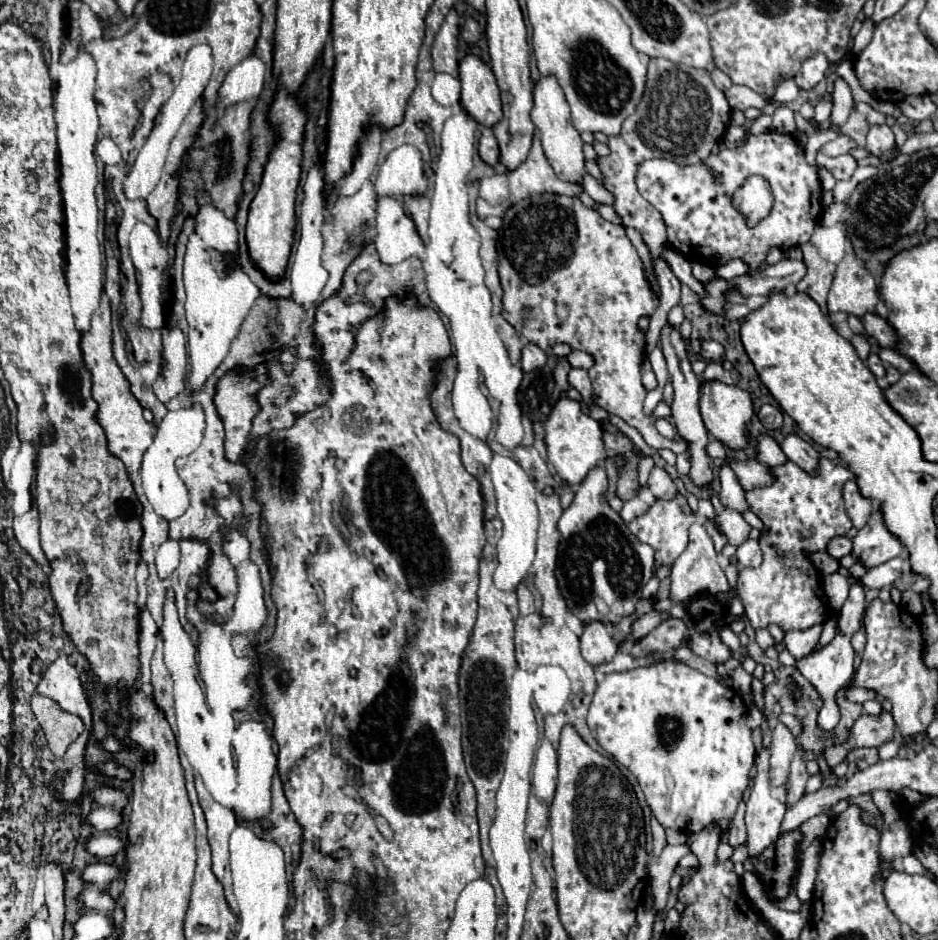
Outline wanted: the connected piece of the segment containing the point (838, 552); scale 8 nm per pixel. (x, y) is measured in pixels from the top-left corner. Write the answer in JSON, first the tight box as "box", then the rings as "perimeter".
{"box":[826,537,852,559],"perimeter":[[[834,537],[830,543],[828,543],[828,549],[826,549],[834,559],[840,559],[844,555],[848,555],[852,551],[852,541],[848,537]]]}

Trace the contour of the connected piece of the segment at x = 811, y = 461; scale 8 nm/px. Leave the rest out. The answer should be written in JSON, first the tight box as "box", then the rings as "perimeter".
{"box":[780,435,820,473],"perimeter":[[[788,435],[780,443],[780,447],[786,453],[786,457],[790,461],[794,461],[798,467],[802,467],[806,473],[816,473],[818,471],[820,453],[810,443],[806,443],[804,439],[800,439],[798,435]]]}

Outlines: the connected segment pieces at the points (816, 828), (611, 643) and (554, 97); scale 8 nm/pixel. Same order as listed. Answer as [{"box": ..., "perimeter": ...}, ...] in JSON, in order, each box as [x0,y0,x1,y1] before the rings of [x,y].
[{"box":[798,815,830,853],"perimeter":[[[818,815],[818,817],[812,817],[810,821],[804,821],[798,829],[802,831],[802,843],[800,843],[800,853],[818,837],[818,835],[824,835],[826,829],[830,825],[830,817],[826,815]]]},{"box":[580,621,618,665],"perimeter":[[[600,621],[584,625],[584,633],[580,637],[580,649],[582,657],[590,665],[602,665],[606,661],[612,661],[614,655],[618,653],[616,641],[610,637],[608,627]]]},{"box":[532,77,586,183],"perimeter":[[[542,77],[534,85],[534,109],[532,109],[532,121],[542,133],[542,147],[544,153],[558,177],[566,183],[582,183],[586,169],[584,169],[584,141],[580,133],[574,129],[570,121],[570,107],[566,105],[566,97],[554,77]]]}]

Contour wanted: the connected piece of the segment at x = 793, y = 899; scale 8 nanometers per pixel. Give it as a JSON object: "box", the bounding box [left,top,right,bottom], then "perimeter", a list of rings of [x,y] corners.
{"box":[774,889,802,911],"perimeter":[[[792,889],[790,891],[790,895],[786,897],[786,899],[782,899],[782,901],[774,901],[780,909],[784,909],[784,911],[800,911],[802,909],[802,903],[800,903],[800,899],[796,897],[796,891]]]}

